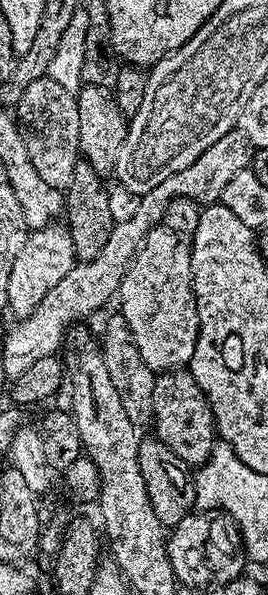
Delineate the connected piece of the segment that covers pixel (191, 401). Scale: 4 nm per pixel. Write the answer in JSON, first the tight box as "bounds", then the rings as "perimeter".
{"bounds":[152,368,216,467],"perimeter":[[[189,368],[167,369],[155,376],[152,425],[158,428],[156,437],[170,448],[173,456],[193,467],[205,465],[216,448],[214,412]]]}

